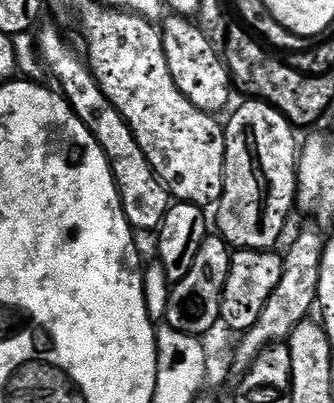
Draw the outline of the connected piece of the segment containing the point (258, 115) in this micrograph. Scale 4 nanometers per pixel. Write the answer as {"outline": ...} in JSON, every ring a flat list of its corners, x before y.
{"outline":[[247,98,247,101,236,110,231,116,231,121,226,121,225,131,225,174,223,175,223,197,219,199,217,211,219,211,219,228,218,235,222,236,232,249,238,250,248,248,249,250,261,250,262,252,274,249,275,243,283,236,283,231,287,228,287,219,296,209,295,193,297,191,297,140,295,144,296,129,286,120,281,113,275,109,272,104,266,104,263,100]]}

